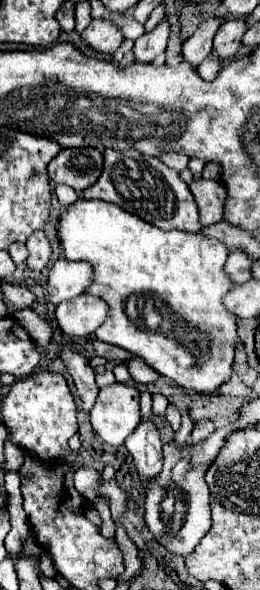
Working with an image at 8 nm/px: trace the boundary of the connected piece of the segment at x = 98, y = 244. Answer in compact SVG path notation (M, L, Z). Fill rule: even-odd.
M79 198L71 206L67 206L57 222L57 236L61 242L61 248L65 252L67 260L83 260L91 264L93 268L93 280L87 288L91 296L101 298L109 304L109 314L95 330L95 336L101 342L115 344L133 356L141 358L147 366L151 366L155 372L159 372L163 378L167 378L169 384L183 388L185 392L195 392L201 396L215 396L217 390L231 380L231 364L235 356L235 344L237 344L237 320L233 314L221 306L223 296L231 290L229 276L223 272L227 250L223 242L217 242L215 238L203 238L201 234L183 234L181 230L157 230L155 226L149 226L149 222L141 222L141 218L121 210L119 206L113 206L111 202L101 200L83 200ZM143 294L155 294L159 296L167 308L173 314L173 320L179 324L185 324L189 328L195 328L207 342L209 342L209 354L213 360L197 360L191 350L165 350L167 348L167 334L165 332L151 332L143 324Z

